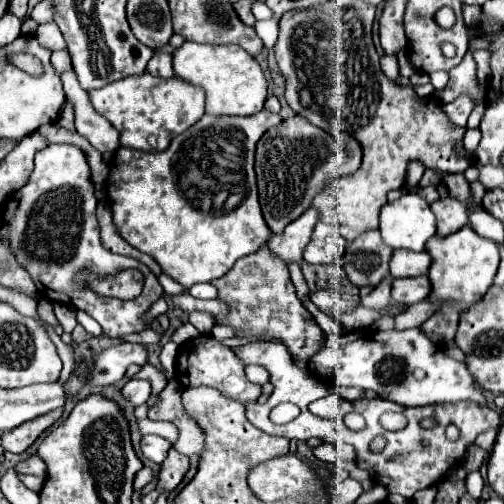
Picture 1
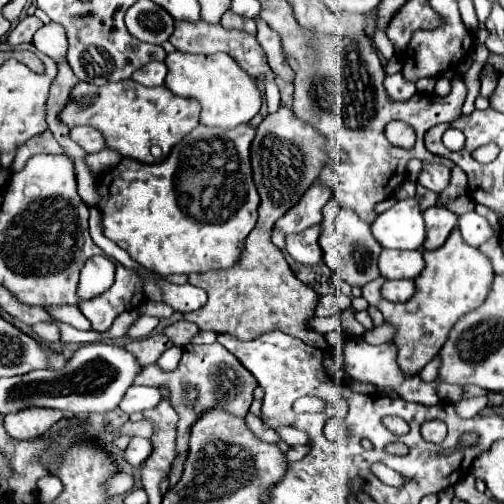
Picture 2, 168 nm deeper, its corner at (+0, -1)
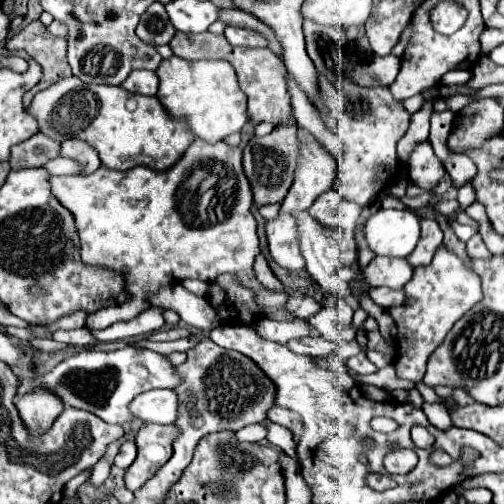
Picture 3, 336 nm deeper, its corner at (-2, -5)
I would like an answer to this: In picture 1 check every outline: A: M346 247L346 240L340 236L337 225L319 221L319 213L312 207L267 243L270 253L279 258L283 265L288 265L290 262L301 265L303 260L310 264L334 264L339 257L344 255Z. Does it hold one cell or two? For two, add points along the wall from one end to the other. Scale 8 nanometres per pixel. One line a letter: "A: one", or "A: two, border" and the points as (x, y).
A: two, border (319, 221), (315, 224), (311, 237), (303, 249), (302, 257), (304, 259)

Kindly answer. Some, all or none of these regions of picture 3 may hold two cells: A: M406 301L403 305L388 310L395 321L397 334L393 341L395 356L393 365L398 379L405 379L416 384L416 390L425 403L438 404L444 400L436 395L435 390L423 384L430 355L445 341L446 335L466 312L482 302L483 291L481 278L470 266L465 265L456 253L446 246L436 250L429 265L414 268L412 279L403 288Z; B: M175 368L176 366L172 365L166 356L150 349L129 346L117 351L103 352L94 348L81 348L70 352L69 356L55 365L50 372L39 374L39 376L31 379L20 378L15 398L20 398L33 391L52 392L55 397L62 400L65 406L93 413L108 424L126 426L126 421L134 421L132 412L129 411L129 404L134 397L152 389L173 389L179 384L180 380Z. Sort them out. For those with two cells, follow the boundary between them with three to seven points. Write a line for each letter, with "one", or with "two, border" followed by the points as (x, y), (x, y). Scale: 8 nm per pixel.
A: one
B: one

